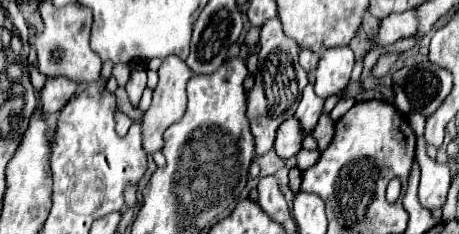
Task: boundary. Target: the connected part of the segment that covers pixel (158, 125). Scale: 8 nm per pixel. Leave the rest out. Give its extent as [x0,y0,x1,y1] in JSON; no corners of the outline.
[140,56,192,154]

